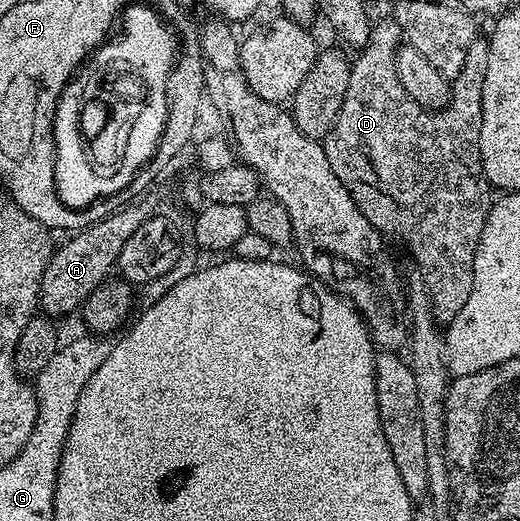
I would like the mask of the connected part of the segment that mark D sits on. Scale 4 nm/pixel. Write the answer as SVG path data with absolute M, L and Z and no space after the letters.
M384 19L381 23L379 20L373 26L370 41L357 54L360 56L351 60L349 85L346 88L345 100L342 101L341 111L338 113L333 127L328 135L322 139L322 142L326 153L326 161L330 161L330 169L334 171L334 177L348 190L350 197L354 197L354 201L360 212L366 217L366 221L370 221L370 225L374 225L377 231L381 233L393 231L404 242L405 249L412 254L412 259L416 262L417 269L420 270L421 276L419 275L419 278L423 282L424 290L428 292L428 297L432 300L432 314L436 316L441 324L447 325L460 312L462 305L466 305L466 301L470 298L470 289L474 289L474 257L480 244L482 229L486 225L486 217L490 206L490 198L488 199L490 184L484 176L482 161L480 160L480 130L482 129L483 117L482 85L486 85L488 39L477 37L470 45L470 49L466 49L466 65L462 65L462 73L458 73L458 77L451 80L448 101L439 109L418 105L418 101L414 101L410 97L410 93L406 93L406 89L402 89L396 72L396 49L401 39L402 27L397 20L396 23L392 19Z

